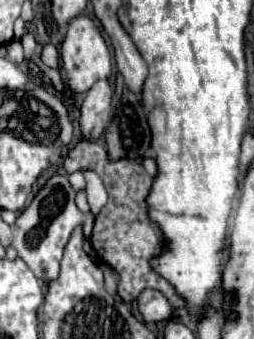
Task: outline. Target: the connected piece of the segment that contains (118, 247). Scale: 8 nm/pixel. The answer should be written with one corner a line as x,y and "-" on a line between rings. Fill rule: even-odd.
79,141
65,157
65,171
67,171
67,175
71,175
75,171
95,171
105,183
109,201
95,217
91,245
93,245
95,253
119,275
117,295
125,303
131,303
137,299
137,295
143,289
157,289
169,299
169,303
175,309
185,307
185,301
173,291
173,287
165,279
161,279
155,271
151,271
151,265
149,265
149,259
159,251
159,243
163,241
163,237
161,237
161,231
157,229
157,225
153,225
145,213
145,197
149,193
153,179
143,169
143,165
133,159
127,159
127,157
111,161
107,155
105,143
-
89,145
93,147
91,153
89,153

